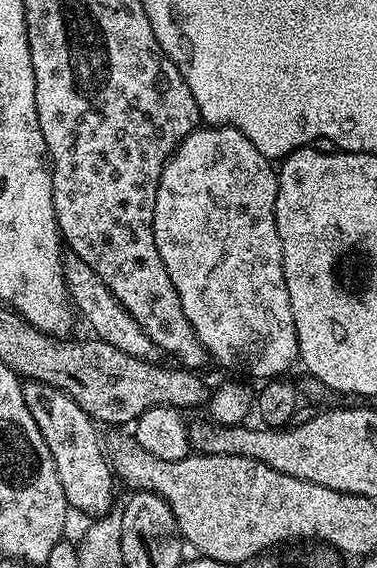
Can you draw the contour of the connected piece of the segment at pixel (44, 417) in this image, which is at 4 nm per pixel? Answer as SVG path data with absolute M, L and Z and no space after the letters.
M34 379L22 382L21 392L27 405L27 413L35 417L35 425L39 425L39 433L43 433L43 441L47 441L47 449L51 449L51 457L55 461L55 469L59 477L59 485L63 485L65 502L70 508L82 511L89 517L107 515L115 498L113 483L115 476L106 452L97 444L98 424L63 389L55 389L55 385L47 385Z

